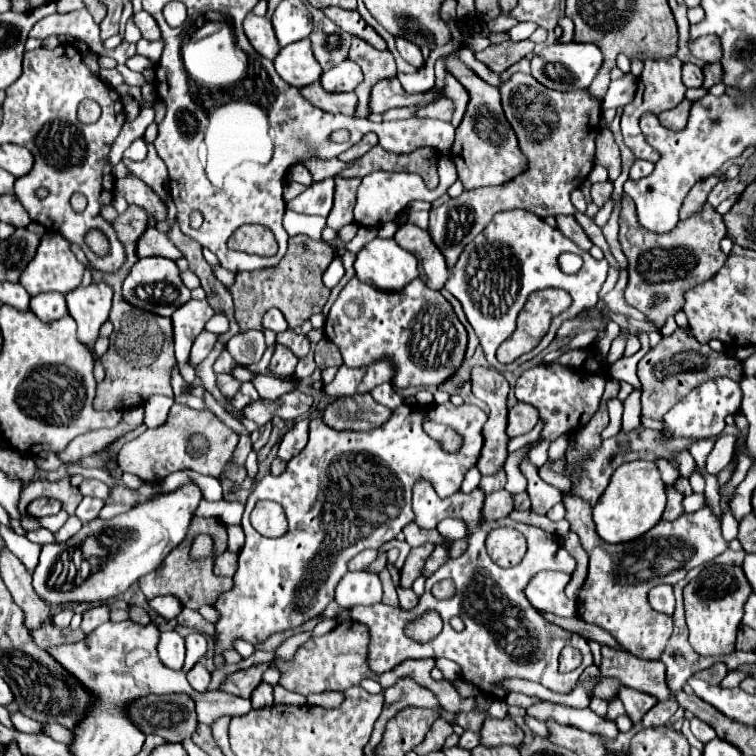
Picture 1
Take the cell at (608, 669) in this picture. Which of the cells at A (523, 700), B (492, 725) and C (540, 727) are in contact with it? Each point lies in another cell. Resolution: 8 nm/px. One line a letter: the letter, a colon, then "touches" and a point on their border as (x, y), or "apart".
A: apart
B: apart
C: apart

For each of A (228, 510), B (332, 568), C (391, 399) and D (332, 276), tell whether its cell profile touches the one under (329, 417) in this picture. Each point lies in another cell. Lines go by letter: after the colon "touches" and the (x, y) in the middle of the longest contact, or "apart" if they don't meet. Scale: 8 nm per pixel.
A: apart
B: touches (353, 429)
C: touches (378, 402)
D: apart

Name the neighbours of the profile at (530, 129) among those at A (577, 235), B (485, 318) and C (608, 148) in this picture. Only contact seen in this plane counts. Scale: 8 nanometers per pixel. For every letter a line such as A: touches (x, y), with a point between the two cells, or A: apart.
A: touches (565, 214)
B: touches (489, 222)
C: touches (594, 146)

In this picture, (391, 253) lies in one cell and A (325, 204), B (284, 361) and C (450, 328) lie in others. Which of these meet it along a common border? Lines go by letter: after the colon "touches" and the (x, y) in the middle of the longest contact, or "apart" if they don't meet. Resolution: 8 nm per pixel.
A: apart
B: apart
C: touches (382, 288)

